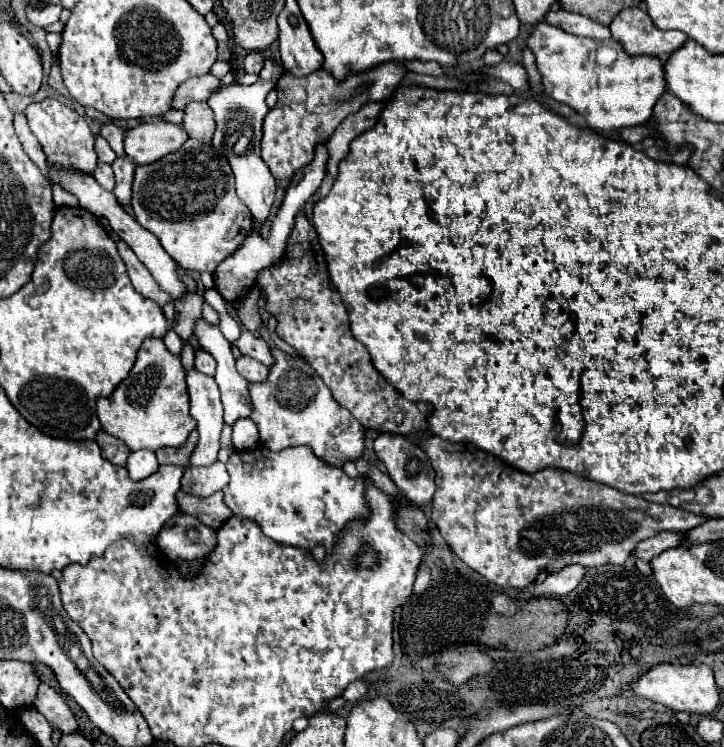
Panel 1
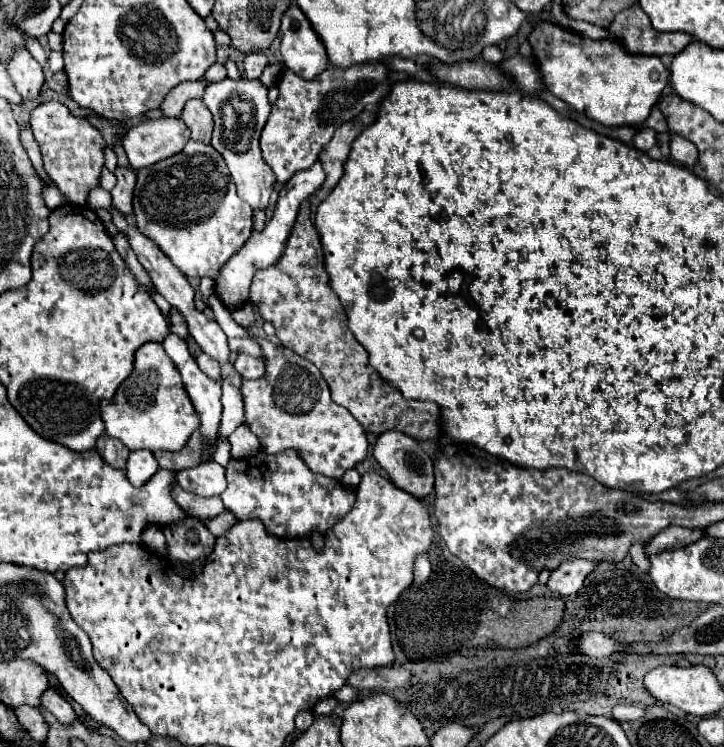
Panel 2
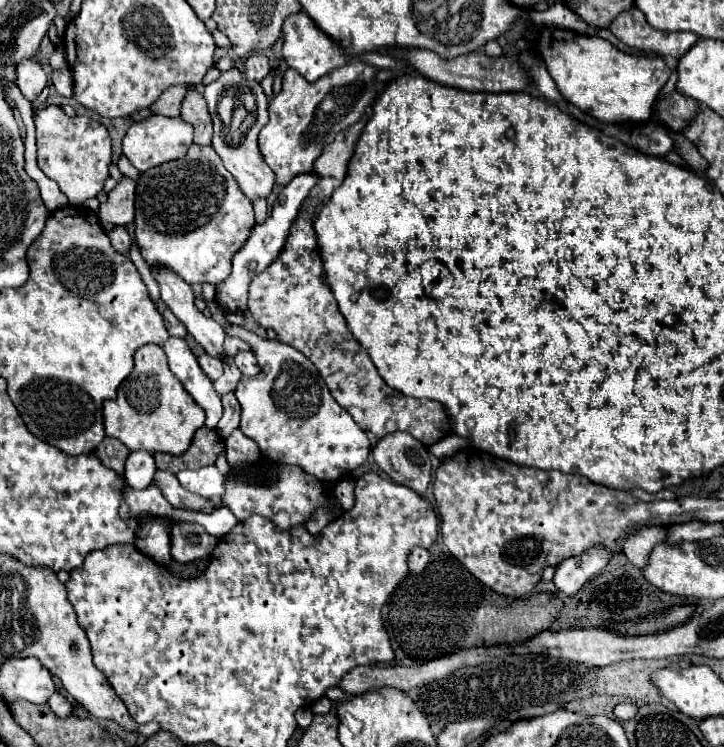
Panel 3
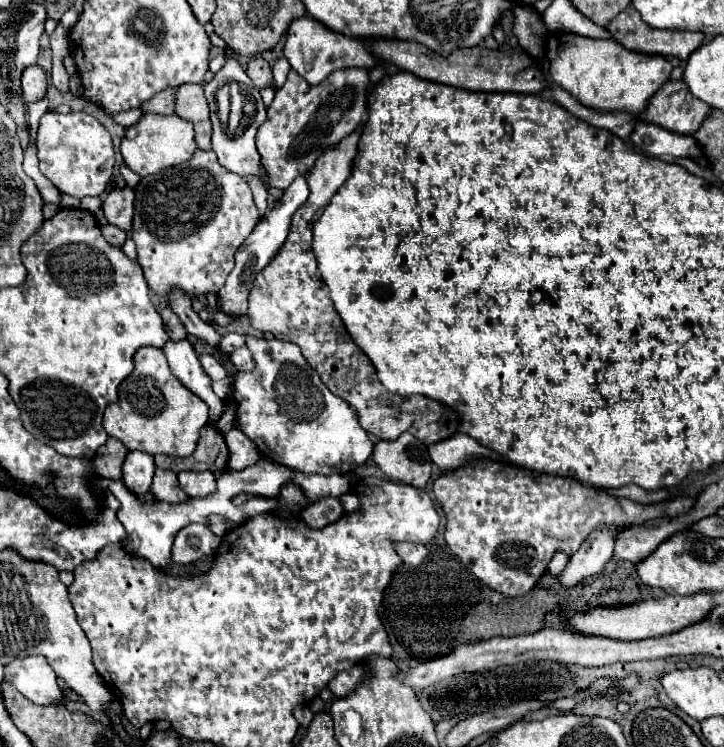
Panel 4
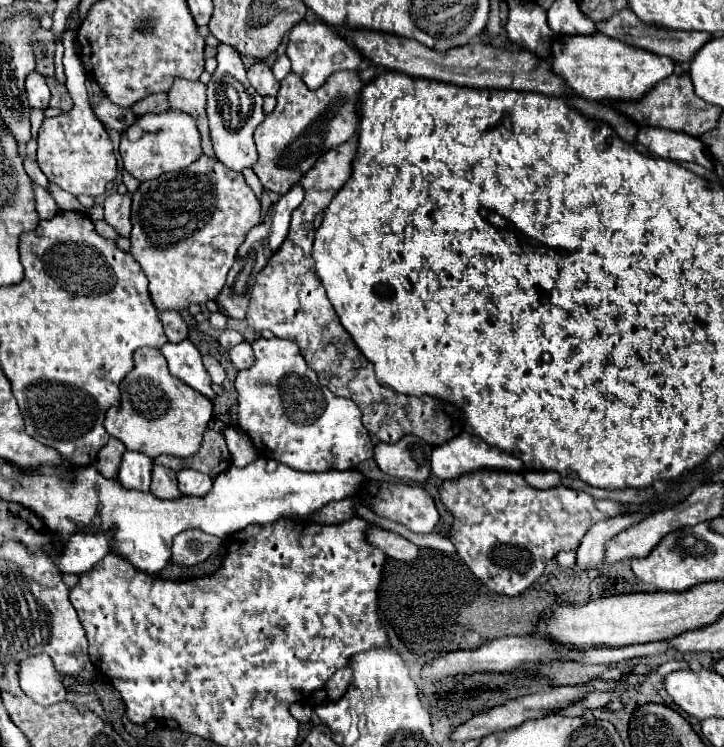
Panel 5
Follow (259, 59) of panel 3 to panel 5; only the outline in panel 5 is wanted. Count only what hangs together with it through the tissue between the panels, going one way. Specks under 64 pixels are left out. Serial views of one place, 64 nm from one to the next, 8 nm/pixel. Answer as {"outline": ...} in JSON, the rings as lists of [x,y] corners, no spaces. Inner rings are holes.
{"outline":[[[262,60],[248,68],[247,78],[260,96],[276,96],[280,90],[280,82],[274,78],[270,66]]]}

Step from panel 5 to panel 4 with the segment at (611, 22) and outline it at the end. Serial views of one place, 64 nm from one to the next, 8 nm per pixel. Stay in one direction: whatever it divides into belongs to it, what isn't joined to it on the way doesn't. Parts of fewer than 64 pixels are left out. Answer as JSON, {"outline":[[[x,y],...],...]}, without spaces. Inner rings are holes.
{"outline":[[[628,6],[614,20],[610,20],[606,30],[624,48],[678,60],[688,60],[688,56],[706,38],[700,36],[700,32],[660,32],[656,28],[648,28],[648,24],[644,24],[640,14],[632,6]]]}

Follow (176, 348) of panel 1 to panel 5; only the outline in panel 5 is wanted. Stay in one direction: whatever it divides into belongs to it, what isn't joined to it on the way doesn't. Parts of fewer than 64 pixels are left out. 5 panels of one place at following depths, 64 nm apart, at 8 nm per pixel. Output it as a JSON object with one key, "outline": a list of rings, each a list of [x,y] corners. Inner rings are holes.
{"outline":[[[190,340],[176,342],[176,344],[168,342],[168,344],[162,346],[162,354],[168,360],[168,368],[170,368],[172,376],[186,382],[194,390],[202,392],[210,400],[214,400],[216,394],[210,388],[212,382],[208,380],[208,372],[206,372],[204,364],[202,364],[202,356],[200,356],[198,348]]]}

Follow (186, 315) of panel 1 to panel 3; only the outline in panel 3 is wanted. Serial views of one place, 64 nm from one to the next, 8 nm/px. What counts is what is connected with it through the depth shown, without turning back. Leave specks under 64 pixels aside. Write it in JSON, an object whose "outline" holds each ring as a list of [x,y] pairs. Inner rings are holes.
{"outline":[[[166,308],[164,312],[162,312],[162,316],[164,316],[164,322],[166,322],[166,330],[168,330],[168,334],[170,336],[176,336],[176,338],[184,338],[186,334],[188,334],[188,330],[184,328],[184,324]]]}

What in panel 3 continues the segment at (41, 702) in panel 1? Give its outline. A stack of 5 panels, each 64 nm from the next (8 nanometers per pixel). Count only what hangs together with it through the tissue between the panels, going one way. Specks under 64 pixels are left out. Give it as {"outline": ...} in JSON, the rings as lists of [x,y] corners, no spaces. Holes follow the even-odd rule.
{"outline":[[[52,694],[50,700],[48,700],[48,706],[50,706],[60,718],[66,718],[68,714],[72,714],[72,704],[70,704],[62,694]]]}

